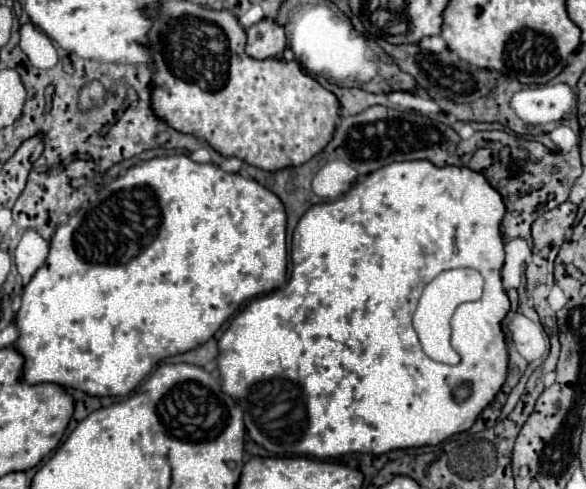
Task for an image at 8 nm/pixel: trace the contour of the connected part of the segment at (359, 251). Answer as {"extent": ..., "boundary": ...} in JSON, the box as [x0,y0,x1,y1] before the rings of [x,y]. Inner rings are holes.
{"extent":[218,161,510,459],"boundary":[[[404,161],[404,163],[390,163],[386,167],[380,167],[378,171],[366,175],[364,181],[356,183],[348,193],[344,193],[336,201],[316,203],[312,205],[302,219],[298,221],[294,235],[292,235],[292,275],[282,289],[260,295],[252,299],[230,323],[230,327],[224,331],[224,335],[218,341],[218,371],[222,377],[222,391],[230,395],[244,411],[244,427],[246,433],[262,445],[266,451],[274,455],[286,455],[286,453],[298,453],[298,455],[312,455],[318,459],[338,457],[346,453],[388,453],[394,449],[406,449],[406,447],[424,447],[424,445],[438,445],[444,439],[462,433],[470,429],[476,421],[476,417],[482,413],[482,409],[494,399],[494,395],[500,391],[506,373],[508,373],[508,351],[504,333],[500,327],[500,321],[510,311],[508,295],[502,287],[500,269],[504,265],[504,243],[500,233],[500,221],[504,215],[504,203],[498,191],[490,187],[486,177],[482,173],[476,173],[468,167],[434,167],[430,161]],[[386,243],[394,243],[394,251],[386,251]],[[458,255],[458,263],[452,259]],[[450,267],[460,269],[476,269],[484,277],[484,293],[474,303],[464,303],[459,306],[451,319],[451,345],[459,353],[458,365],[444,365],[434,363],[428,359],[428,355],[420,349],[418,335],[412,327],[412,315],[418,303],[418,297],[422,295],[422,289],[442,271]]]}

